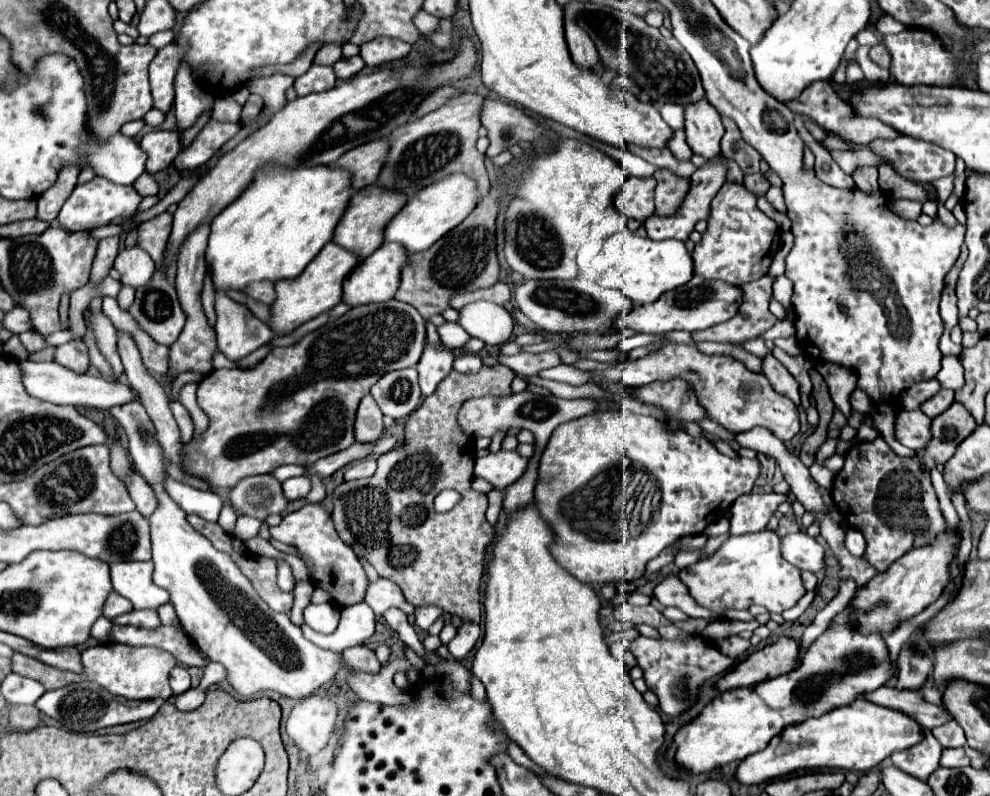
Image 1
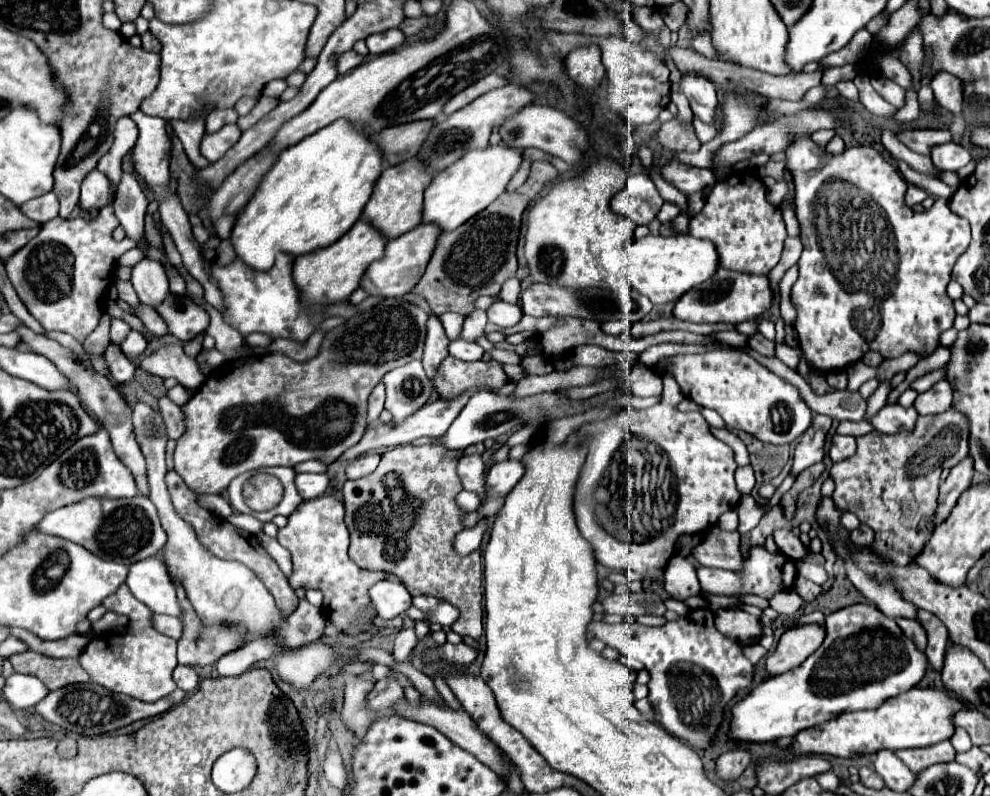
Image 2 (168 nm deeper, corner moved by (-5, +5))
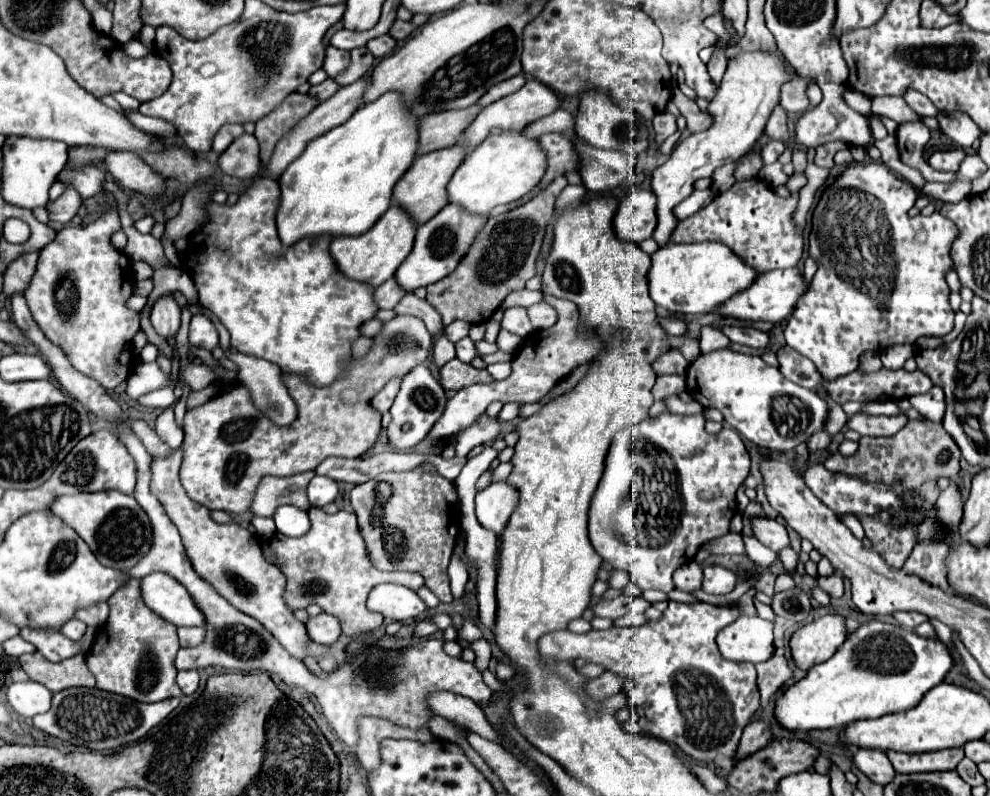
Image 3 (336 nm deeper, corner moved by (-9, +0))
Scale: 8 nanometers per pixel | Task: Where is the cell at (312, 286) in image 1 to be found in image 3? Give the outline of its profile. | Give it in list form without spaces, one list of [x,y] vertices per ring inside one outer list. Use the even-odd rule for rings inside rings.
[[[392,205],[368,233],[362,233],[356,237],[336,237],[330,245],[330,253],[332,253],[338,269],[346,277],[356,279],[356,281],[366,281],[366,283],[378,287],[386,279],[394,277],[394,273],[402,265],[404,257],[410,255],[410,251],[414,247],[416,229],[418,229],[418,223],[400,205]]]

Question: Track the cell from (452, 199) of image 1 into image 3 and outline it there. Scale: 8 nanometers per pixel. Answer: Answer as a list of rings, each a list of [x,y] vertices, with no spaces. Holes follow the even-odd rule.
[[[502,131],[486,137],[482,145],[472,149],[464,163],[456,169],[448,183],[450,203],[462,205],[466,211],[476,215],[488,215],[496,205],[512,203],[530,193],[544,177],[548,167],[546,151],[538,139],[528,139],[522,131]]]

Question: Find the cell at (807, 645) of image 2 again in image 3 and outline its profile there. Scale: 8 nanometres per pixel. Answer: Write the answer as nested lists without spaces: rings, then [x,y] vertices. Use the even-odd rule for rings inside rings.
[[[824,615],[806,627],[798,629],[790,639],[790,649],[796,665],[804,671],[816,663],[828,661],[842,641],[846,641],[846,625],[840,615]]]

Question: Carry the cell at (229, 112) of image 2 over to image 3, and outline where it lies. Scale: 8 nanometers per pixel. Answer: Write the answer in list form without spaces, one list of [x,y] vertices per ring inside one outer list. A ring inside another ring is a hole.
[[[224,125],[220,131],[218,131],[218,135],[214,137],[214,151],[220,155],[220,153],[224,153],[226,149],[228,149],[228,145],[236,139],[236,137],[240,137],[244,133],[244,127],[242,125]]]

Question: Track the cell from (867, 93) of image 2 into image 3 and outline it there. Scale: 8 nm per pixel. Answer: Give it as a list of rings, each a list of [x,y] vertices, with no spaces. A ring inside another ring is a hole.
[[[902,123],[896,131],[900,161],[908,167],[918,169],[927,182],[951,183],[956,175],[936,171],[924,161],[924,147],[930,141],[930,131],[924,123]]]

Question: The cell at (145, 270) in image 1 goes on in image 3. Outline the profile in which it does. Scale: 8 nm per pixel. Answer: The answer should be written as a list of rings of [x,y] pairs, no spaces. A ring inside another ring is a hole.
[[[162,297],[152,307],[152,325],[162,339],[176,337],[180,329],[180,307],[172,297]]]

